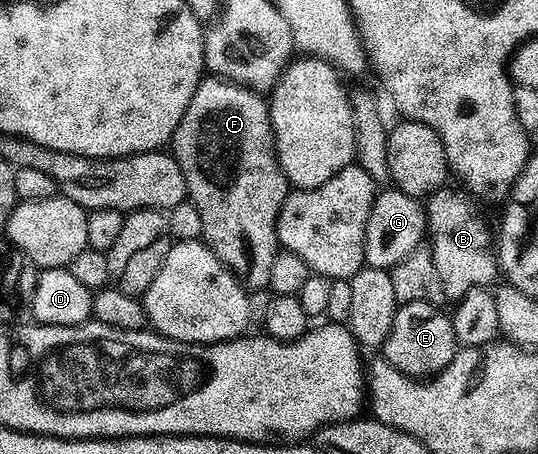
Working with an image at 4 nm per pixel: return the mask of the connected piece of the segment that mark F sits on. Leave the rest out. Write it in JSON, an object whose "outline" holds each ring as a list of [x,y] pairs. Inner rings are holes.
{"outline":[[[204,77],[177,128],[173,139],[173,153],[185,172],[190,201],[201,212],[202,241],[222,260],[228,270],[245,280],[248,287],[256,286],[257,289],[266,291],[271,285],[273,264],[281,253],[277,223],[279,213],[287,202],[289,183],[275,152],[271,111],[268,103],[259,98],[262,97],[256,91],[222,77]]]}

